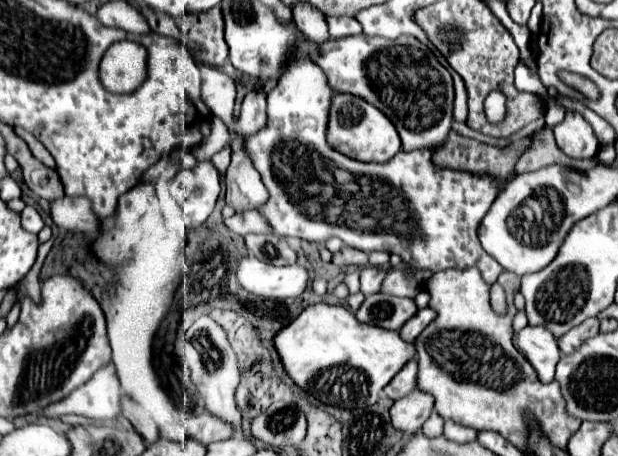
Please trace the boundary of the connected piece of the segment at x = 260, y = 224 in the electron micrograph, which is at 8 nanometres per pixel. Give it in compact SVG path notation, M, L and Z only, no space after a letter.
M248 211L248 213L236 213L234 217L226 219L228 229L232 229L238 235L248 235L248 233L264 233L272 235L272 227L266 221L266 217L258 211Z

